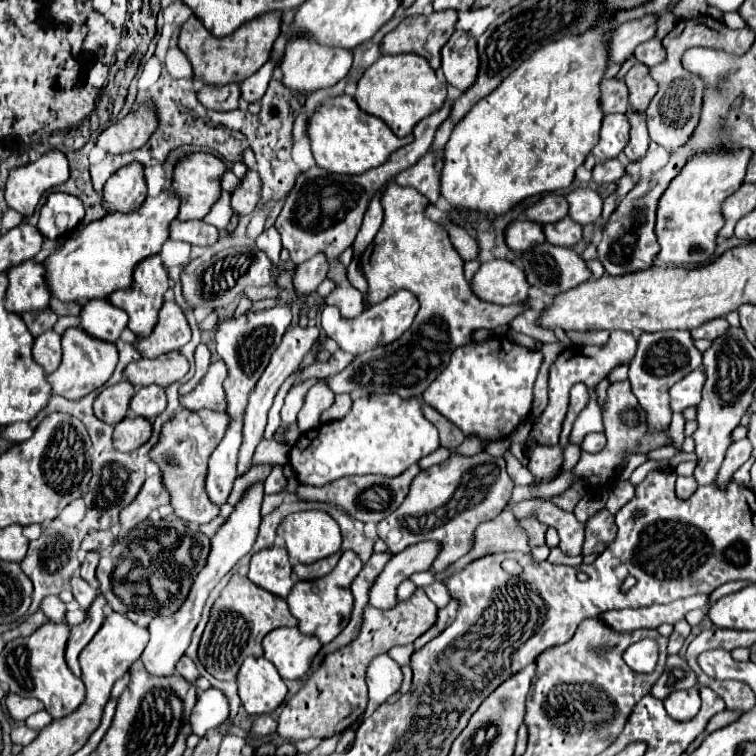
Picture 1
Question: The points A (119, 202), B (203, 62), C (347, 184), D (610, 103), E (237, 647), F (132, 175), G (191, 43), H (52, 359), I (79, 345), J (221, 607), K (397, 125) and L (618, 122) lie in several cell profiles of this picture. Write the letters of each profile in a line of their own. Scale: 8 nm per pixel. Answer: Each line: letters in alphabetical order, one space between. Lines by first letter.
A F
B G
C
D
E J
H
I
K
L

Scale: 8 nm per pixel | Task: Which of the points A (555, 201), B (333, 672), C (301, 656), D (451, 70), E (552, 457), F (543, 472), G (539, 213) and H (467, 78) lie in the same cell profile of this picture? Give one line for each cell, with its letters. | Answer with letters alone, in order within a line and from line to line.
A G
B
C
D H
E F

